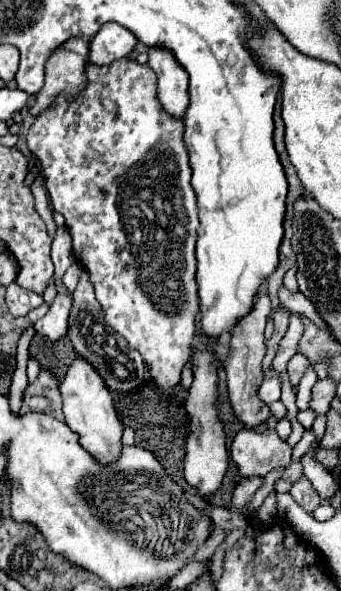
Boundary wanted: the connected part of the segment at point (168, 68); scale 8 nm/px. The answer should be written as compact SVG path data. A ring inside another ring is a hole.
M149 47L149 63L147 63L159 79L159 101L173 117L183 117L189 105L187 97L187 71L175 61L171 51L163 47Z

